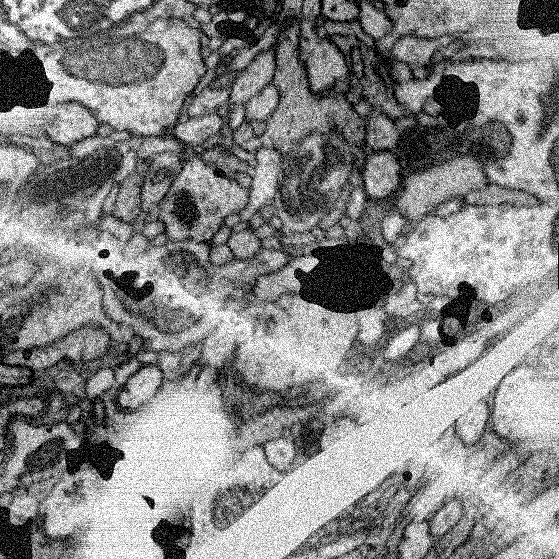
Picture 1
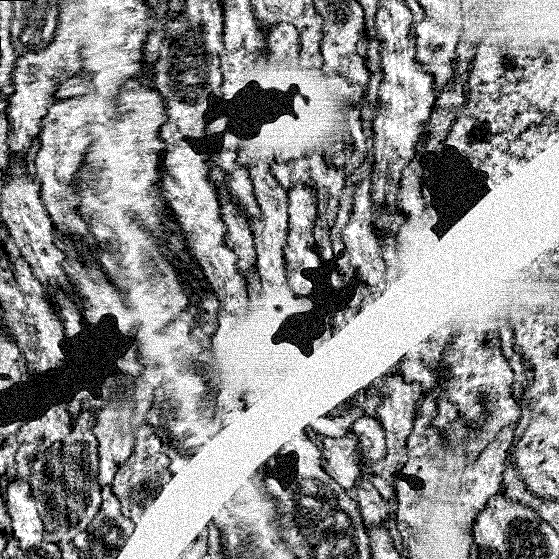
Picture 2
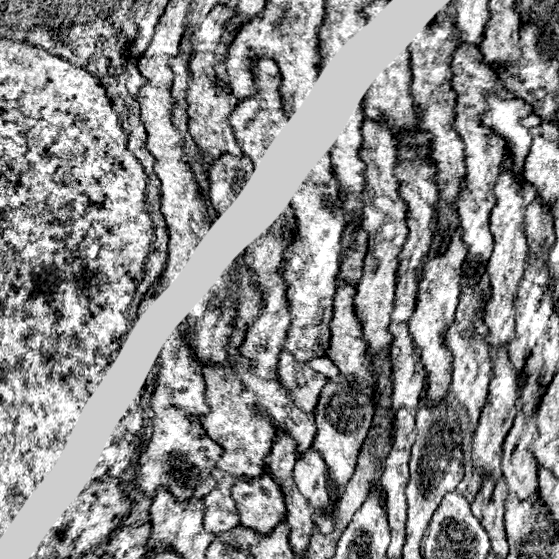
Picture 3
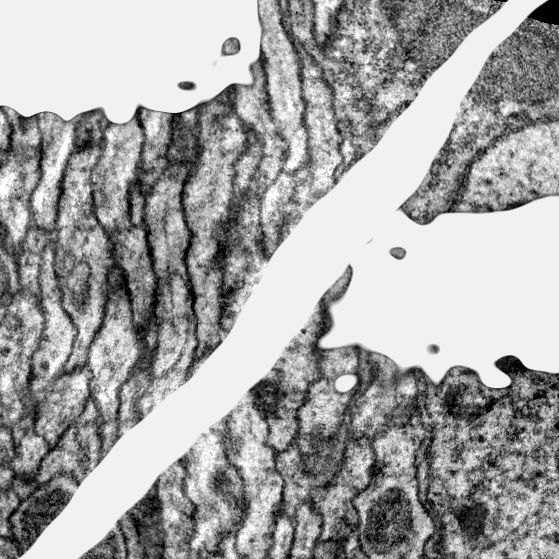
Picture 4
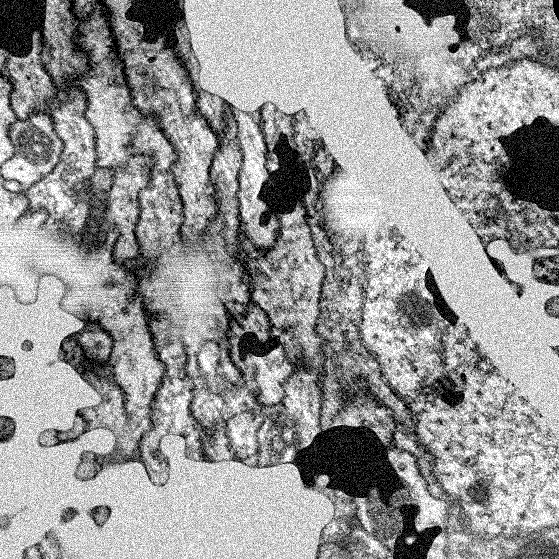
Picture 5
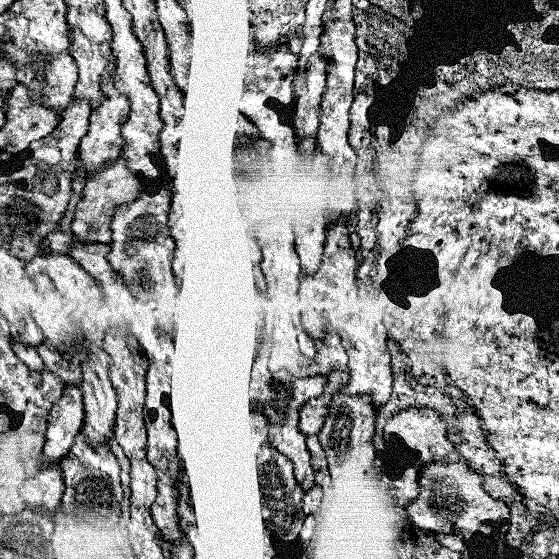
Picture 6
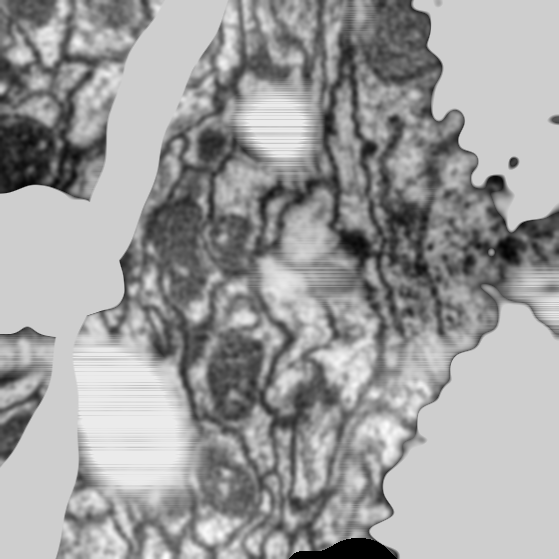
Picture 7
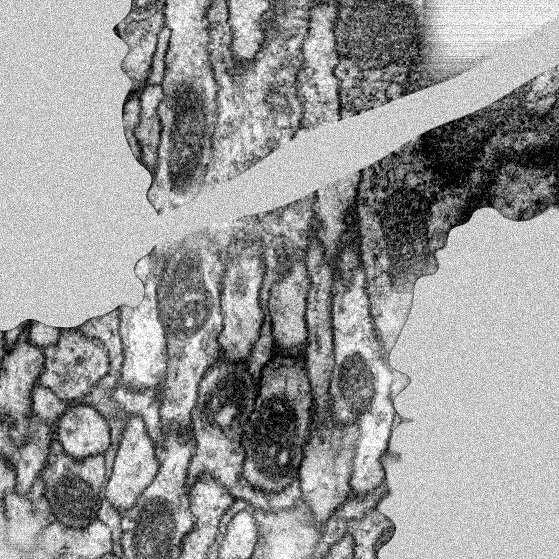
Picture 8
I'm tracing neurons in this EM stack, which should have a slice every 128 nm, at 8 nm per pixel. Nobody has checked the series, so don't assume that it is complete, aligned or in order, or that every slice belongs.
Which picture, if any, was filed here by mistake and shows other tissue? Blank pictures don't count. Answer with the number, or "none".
1

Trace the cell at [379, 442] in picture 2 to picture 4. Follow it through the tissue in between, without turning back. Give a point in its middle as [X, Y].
[283, 533]

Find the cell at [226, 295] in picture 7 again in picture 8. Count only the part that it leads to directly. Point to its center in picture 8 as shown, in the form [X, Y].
[219, 453]

